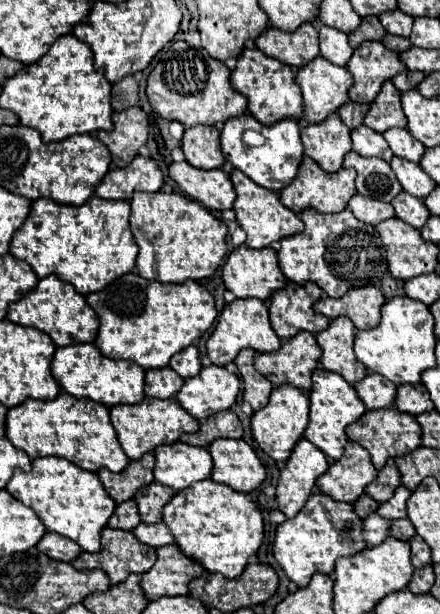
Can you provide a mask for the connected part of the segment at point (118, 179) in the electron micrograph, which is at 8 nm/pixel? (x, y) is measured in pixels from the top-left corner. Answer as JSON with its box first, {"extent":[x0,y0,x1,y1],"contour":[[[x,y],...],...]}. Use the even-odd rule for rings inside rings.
{"extent":[94,154,162,200],"contour":[[[138,154],[126,168],[108,170],[94,194],[108,200],[130,200],[132,192],[158,192],[162,182],[162,172],[156,162]]]}

